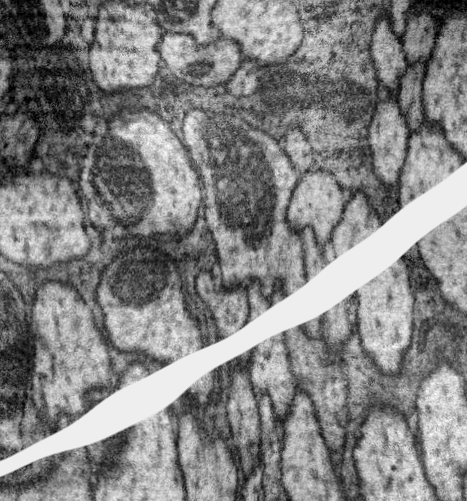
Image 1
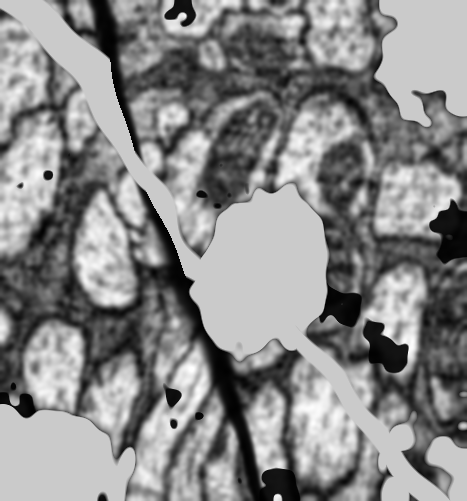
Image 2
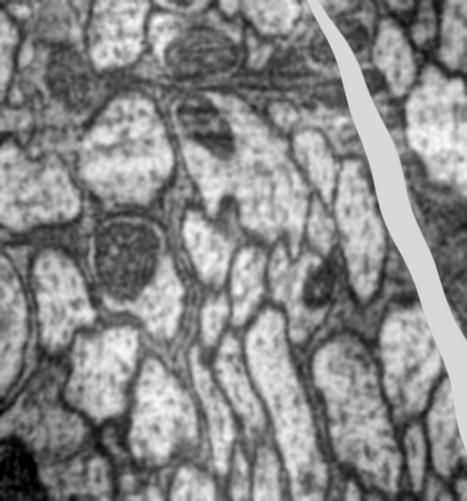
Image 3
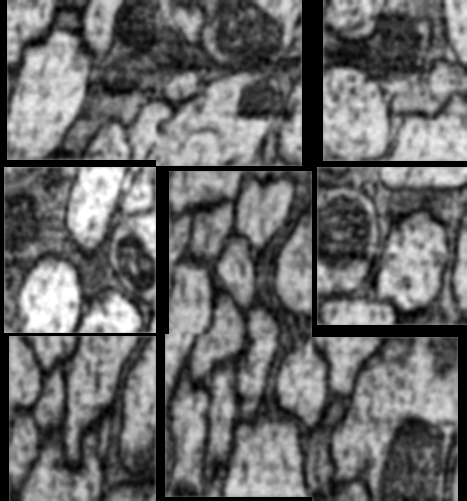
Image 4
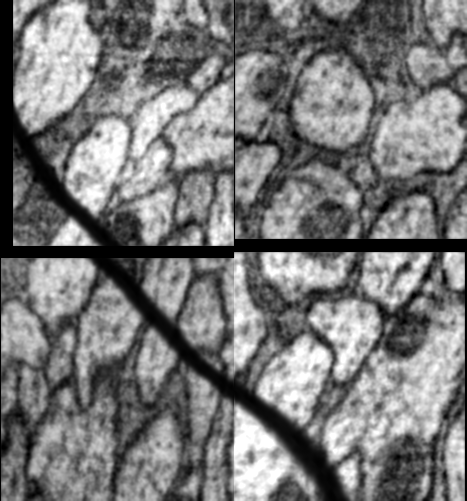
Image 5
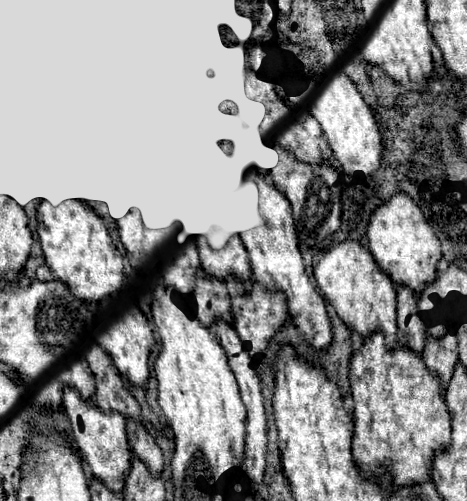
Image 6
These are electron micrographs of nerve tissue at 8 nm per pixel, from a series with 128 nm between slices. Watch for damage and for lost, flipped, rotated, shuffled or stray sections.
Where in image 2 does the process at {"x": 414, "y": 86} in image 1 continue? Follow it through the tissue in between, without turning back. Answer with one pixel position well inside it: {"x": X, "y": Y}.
{"x": 64, "y": 80}

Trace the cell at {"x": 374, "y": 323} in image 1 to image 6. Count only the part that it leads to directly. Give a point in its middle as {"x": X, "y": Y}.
{"x": 353, "y": 134}

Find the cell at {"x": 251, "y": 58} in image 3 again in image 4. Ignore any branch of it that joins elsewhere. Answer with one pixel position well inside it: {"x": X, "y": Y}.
{"x": 190, "y": 19}

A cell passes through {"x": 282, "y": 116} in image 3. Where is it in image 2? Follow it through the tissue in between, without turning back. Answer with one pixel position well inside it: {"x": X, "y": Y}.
{"x": 174, "y": 115}

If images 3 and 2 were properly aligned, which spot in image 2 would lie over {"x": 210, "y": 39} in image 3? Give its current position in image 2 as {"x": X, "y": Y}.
{"x": 248, "y": 25}

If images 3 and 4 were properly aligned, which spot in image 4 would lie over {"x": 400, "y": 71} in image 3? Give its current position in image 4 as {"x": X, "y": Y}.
{"x": 85, "y": 71}

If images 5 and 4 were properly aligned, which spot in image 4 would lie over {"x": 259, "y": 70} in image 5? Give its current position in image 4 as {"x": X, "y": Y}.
{"x": 257, "y": 74}

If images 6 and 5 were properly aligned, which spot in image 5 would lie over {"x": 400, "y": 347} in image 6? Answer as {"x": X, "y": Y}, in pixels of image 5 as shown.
{"x": 74, "y": 349}

